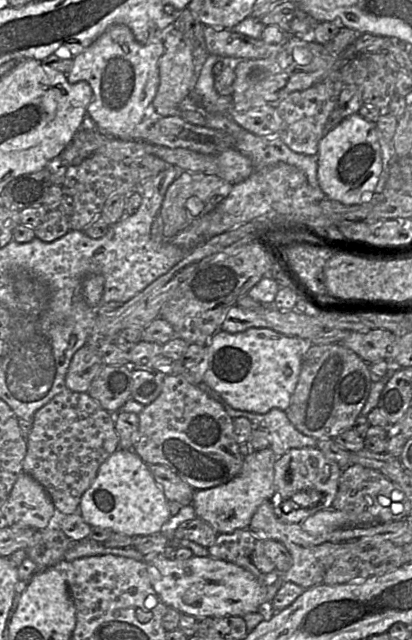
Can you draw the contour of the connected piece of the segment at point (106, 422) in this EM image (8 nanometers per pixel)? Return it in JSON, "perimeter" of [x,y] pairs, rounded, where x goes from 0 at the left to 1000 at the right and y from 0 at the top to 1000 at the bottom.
{"perimeter":[[[160,609],[85,645],[53,731],[107,761],[138,805],[170,805],[192,800],[199,773],[231,750],[240,730],[289,700],[279,650],[214,614]]]}

